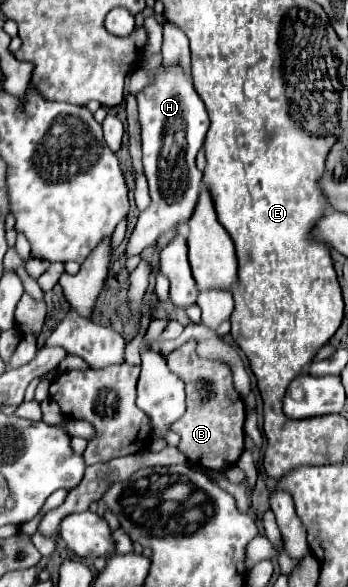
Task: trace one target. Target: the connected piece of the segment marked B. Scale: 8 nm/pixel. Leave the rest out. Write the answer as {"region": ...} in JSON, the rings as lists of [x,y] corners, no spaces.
{"region":[[[189,341],[171,351],[167,355],[167,365],[185,381],[187,391],[187,411],[171,427],[181,435],[179,451],[189,459],[189,463],[207,471],[225,471],[227,467],[233,467],[243,453],[245,405],[233,385],[231,367],[223,361],[201,357],[197,353],[197,341]]]}

